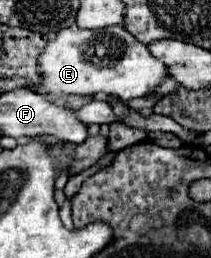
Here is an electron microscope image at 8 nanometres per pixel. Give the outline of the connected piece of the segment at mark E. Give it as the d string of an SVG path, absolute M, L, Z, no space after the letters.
M111 25L95 31L79 27L61 29L39 57L39 75L41 83L31 87L37 93L49 93L53 97L93 97L95 93L107 93L123 101L147 95L169 77L167 67L127 29L123 29L123 25Z

